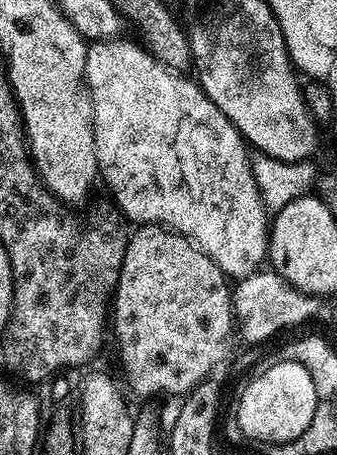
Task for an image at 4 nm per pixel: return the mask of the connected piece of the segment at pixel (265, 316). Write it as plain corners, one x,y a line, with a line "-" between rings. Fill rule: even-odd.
273,269
253,271
249,277
239,280
232,291
238,329
250,343
262,343
285,327
294,327
305,319
310,319
318,311
319,300
313,295
298,291
285,277

